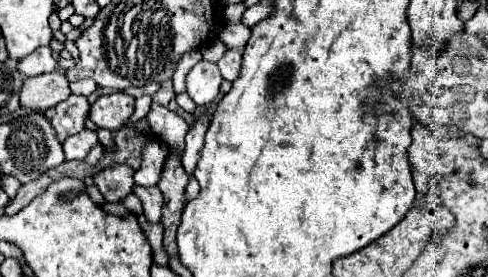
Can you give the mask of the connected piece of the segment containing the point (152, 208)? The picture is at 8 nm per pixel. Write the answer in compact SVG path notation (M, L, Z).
M134 185L134 195L144 205L144 217L152 223L158 223L162 217L162 193L158 187L142 187Z

